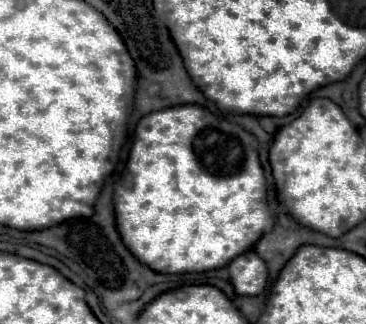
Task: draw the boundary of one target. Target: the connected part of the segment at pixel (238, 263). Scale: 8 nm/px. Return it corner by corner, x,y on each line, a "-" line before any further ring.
245,252
229,264
229,276
237,294
261,294
267,282
267,264
253,252

